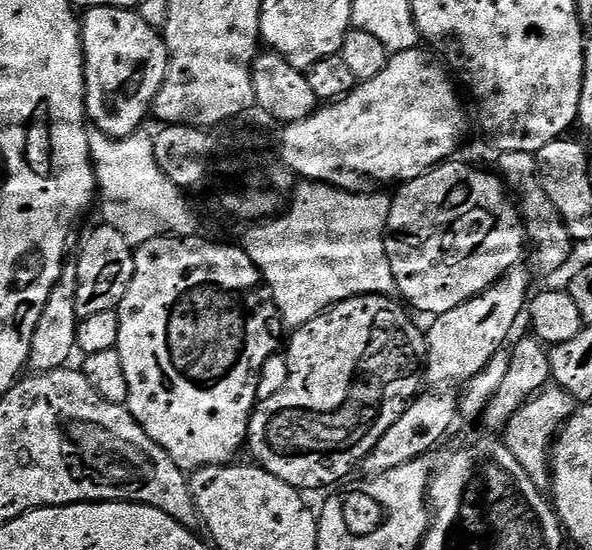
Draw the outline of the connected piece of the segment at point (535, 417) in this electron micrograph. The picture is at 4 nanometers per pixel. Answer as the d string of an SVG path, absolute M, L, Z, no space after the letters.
M547 386L527 400L526 405L510 419L504 429L504 443L520 466L524 466L524 474L532 478L537 488L550 488L550 454L552 445L562 427L576 411L576 401L564 389Z

